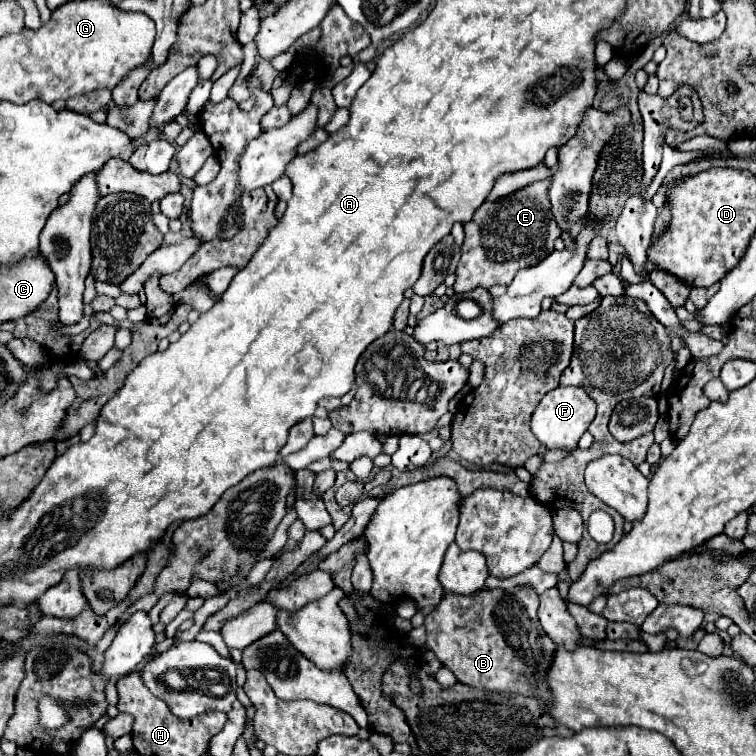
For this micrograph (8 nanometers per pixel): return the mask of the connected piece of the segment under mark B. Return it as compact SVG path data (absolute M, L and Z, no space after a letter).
M513 588L513 590L483 590L473 596L443 596L439 606L425 616L427 642L425 648L431 650L443 666L447 666L457 682L489 690L489 692L515 692L523 696L537 698L541 704L551 704L551 690L547 684L547 672L553 664L553 654L557 646L543 632L537 618L539 596L533 588Z

